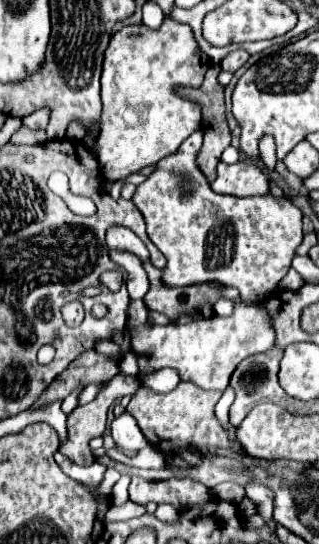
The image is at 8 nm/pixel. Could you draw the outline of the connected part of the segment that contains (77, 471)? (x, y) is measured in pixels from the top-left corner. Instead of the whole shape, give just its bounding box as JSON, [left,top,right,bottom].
[54,451,106,489]

